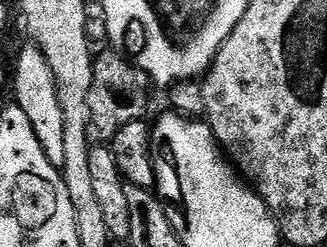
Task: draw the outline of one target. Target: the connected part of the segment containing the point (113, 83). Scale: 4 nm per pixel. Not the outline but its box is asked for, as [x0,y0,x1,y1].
[87,51,151,145]

